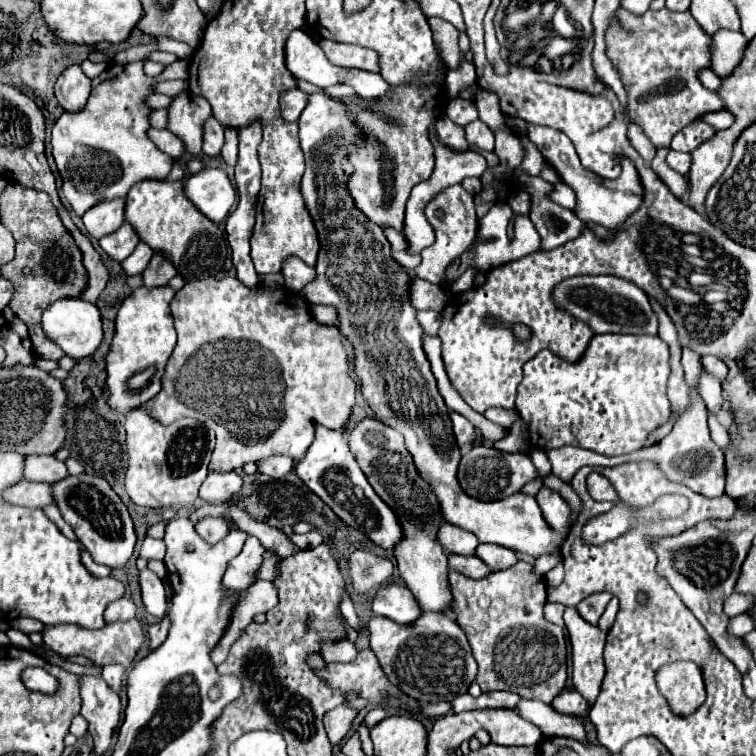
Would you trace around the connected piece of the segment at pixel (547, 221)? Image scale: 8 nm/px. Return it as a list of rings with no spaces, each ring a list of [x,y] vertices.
[[[517,171],[516,177],[520,188],[530,193],[530,221],[542,237],[542,249],[554,249],[580,237],[584,223],[576,217],[576,213],[550,201],[548,195],[554,189],[552,183],[520,171]]]

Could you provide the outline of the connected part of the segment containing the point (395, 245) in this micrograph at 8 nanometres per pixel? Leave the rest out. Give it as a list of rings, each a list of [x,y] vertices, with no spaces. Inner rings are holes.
[[[386,227],[386,229],[384,229],[384,235],[386,235],[386,239],[390,241],[392,251],[406,251],[408,243],[406,243],[406,239],[404,239],[404,235],[402,235],[402,233],[392,231],[392,227]]]

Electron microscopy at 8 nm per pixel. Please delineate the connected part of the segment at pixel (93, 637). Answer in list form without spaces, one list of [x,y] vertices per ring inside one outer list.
[[[138,619],[124,621],[124,623],[122,621],[108,623],[106,627],[102,627],[98,631],[76,627],[76,625],[50,625],[50,627],[44,627],[42,635],[44,635],[44,643],[58,655],[64,655],[64,657],[82,655],[100,667],[110,665],[110,663],[120,663],[124,667],[130,667],[130,663],[134,661],[136,653],[140,651],[142,643],[144,643],[144,631],[142,631],[142,623]]]

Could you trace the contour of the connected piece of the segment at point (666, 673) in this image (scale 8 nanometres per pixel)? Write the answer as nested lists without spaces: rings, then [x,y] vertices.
[[[688,661],[668,663],[662,667],[662,675],[659,676],[658,672],[656,682],[661,694],[676,715],[692,714],[706,699],[702,675],[694,663]]]

